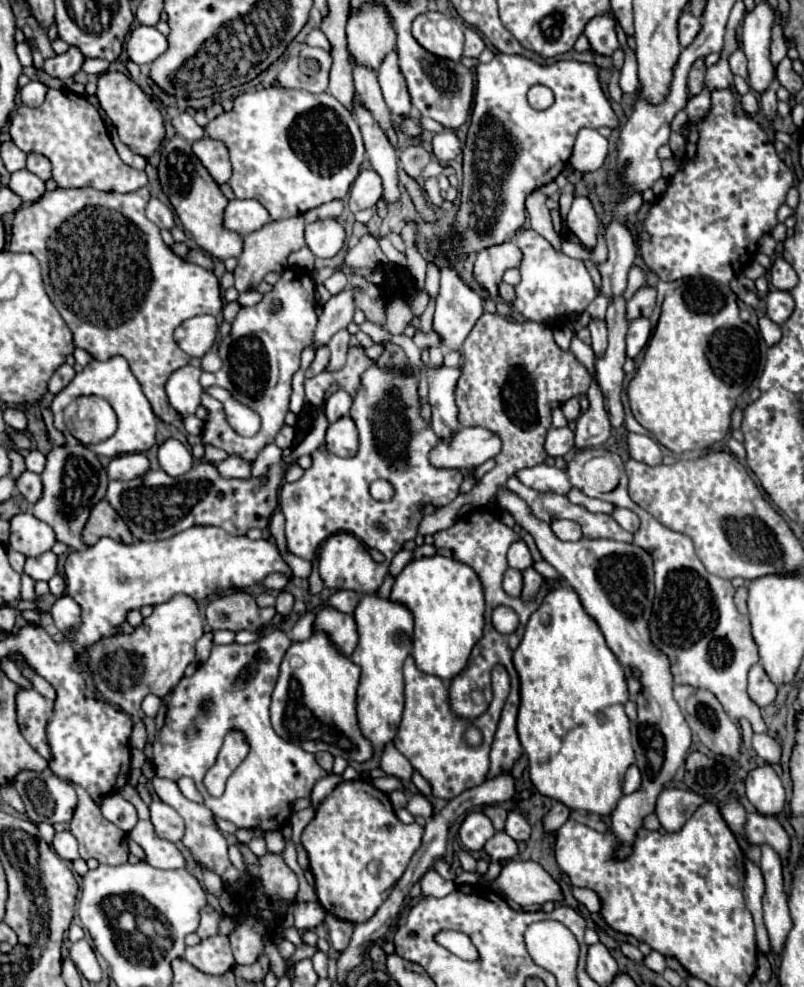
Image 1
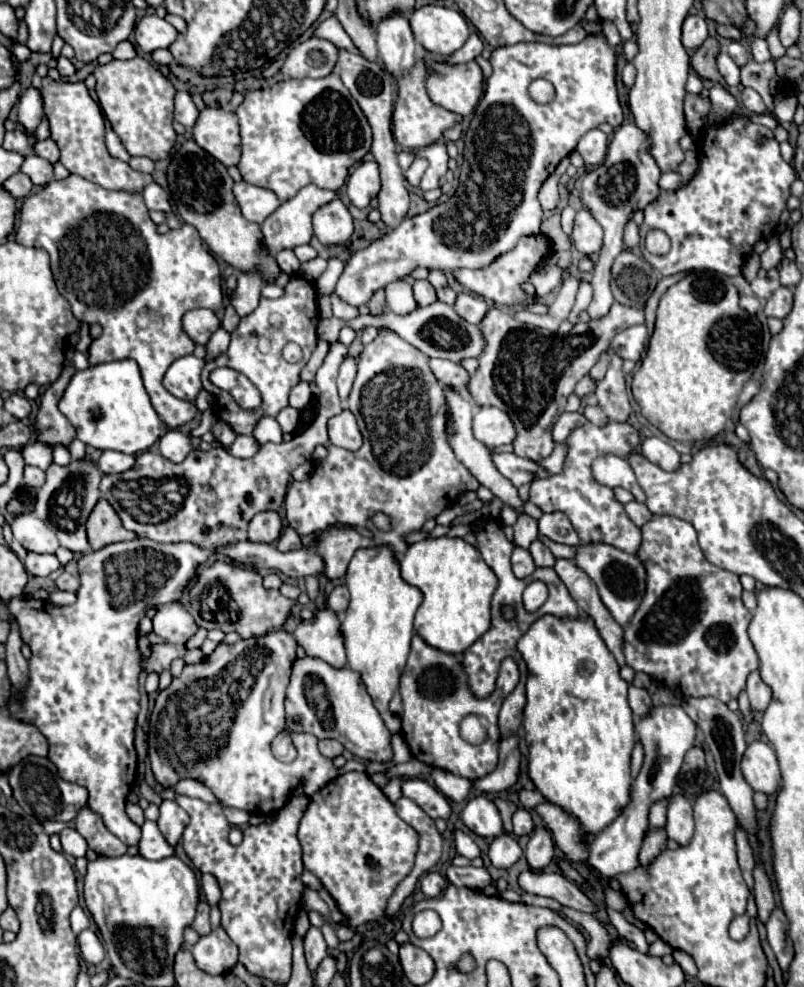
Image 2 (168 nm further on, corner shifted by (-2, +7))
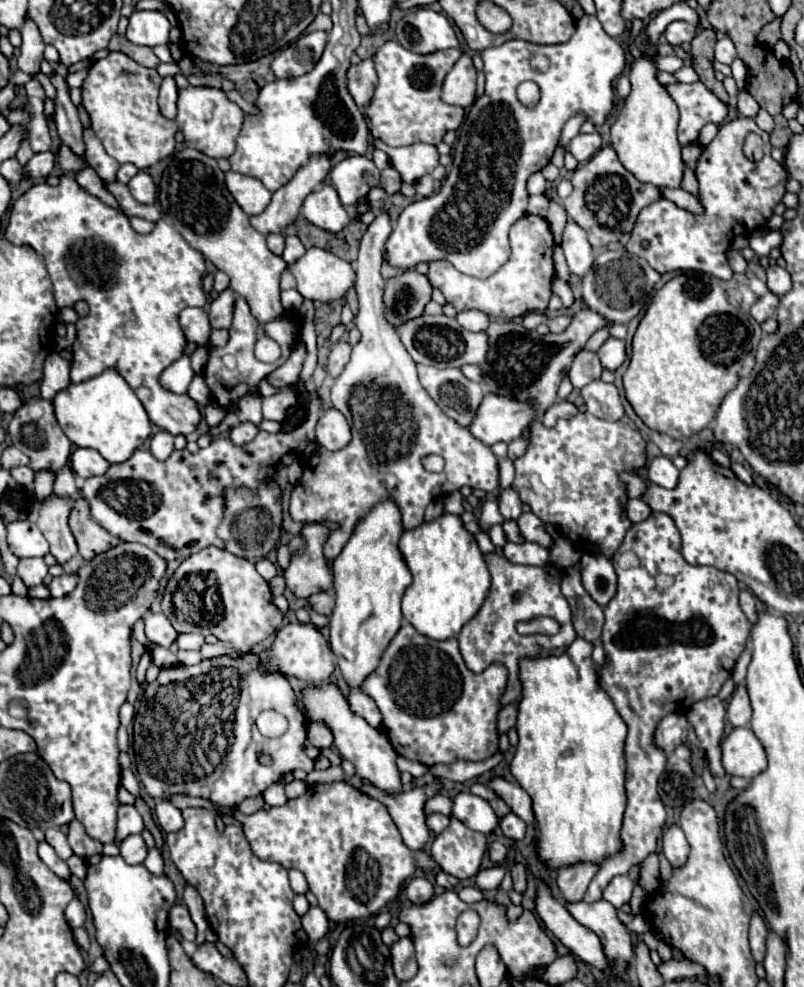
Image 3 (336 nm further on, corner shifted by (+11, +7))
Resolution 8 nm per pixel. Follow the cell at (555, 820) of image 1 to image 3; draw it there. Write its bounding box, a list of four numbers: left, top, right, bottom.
[510,864,528,892]

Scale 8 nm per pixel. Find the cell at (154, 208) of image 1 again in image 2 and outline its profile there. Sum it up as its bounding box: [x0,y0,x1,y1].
[143,182,171,212]

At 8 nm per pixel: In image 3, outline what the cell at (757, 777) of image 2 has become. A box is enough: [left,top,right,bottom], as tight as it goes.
[722,728,766,780]

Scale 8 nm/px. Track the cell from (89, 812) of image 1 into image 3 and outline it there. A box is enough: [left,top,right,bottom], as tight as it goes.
[68,820,104,858]

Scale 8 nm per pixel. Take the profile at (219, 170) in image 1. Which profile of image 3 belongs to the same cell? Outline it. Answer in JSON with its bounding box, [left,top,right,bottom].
[178,86,244,158]

